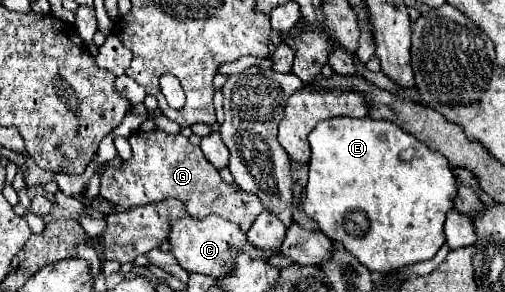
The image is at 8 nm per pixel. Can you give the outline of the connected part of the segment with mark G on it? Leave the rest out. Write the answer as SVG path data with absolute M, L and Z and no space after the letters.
M136 131L130 135L132 159L124 161L120 169L108 167L100 177L100 199L114 205L114 213L128 211L132 207L148 205L174 197L184 203L184 209L192 219L204 219L206 215L220 215L226 221L236 223L242 231L250 229L250 223L264 211L260 199L252 193L232 187L218 177L218 169L206 161L200 147L194 147L184 135L168 135L156 131Z

